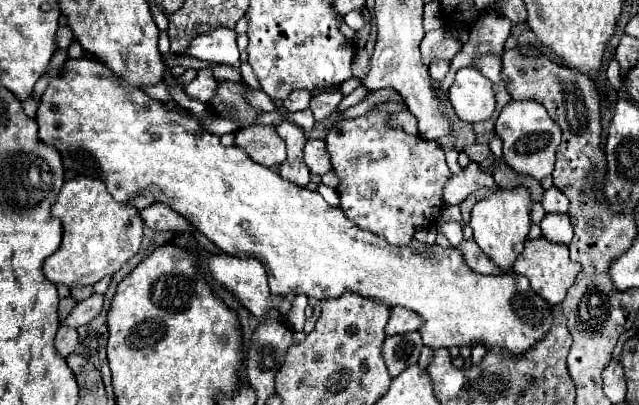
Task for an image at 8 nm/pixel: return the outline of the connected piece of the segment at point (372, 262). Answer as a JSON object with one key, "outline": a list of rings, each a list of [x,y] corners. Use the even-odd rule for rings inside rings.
{"outline":[[[68,59],[62,77],[58,75],[52,79],[42,95],[36,121],[40,125],[40,139],[62,153],[66,169],[74,169],[88,177],[100,177],[110,195],[120,203],[126,203],[134,195],[154,197],[154,201],[172,207],[178,215],[188,219],[228,255],[258,259],[268,273],[272,295],[288,295],[294,291],[326,301],[338,299],[346,293],[358,293],[374,303],[406,307],[422,317],[418,331],[424,345],[432,349],[482,343],[486,349],[504,347],[510,353],[524,353],[544,337],[544,333],[548,333],[552,309],[532,291],[524,275],[474,273],[456,247],[444,249],[416,239],[404,247],[390,245],[382,235],[360,229],[342,209],[328,207],[320,193],[284,181],[272,169],[250,163],[248,155],[244,155],[236,145],[224,147],[220,137],[200,131],[192,119],[164,111],[160,101],[150,99],[140,87],[116,79],[116,75],[98,59]]]}

